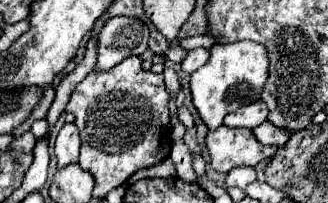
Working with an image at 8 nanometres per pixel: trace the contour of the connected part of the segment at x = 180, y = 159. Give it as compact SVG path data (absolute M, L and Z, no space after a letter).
M182 139L174 141L172 151L170 151L170 159L174 161L178 177L182 181L188 181L188 183L196 181L196 173L192 169L192 155L190 155L190 151L188 151L188 147L186 147L186 143Z

